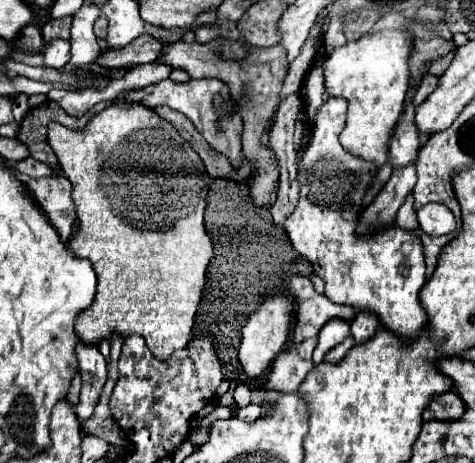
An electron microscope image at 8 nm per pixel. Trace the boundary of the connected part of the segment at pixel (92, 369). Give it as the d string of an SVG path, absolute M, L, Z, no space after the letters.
M79 341L77 345L77 359L79 359L81 381L83 381L77 415L81 421L85 421L93 415L93 409L107 381L107 363L95 345L85 345L83 341Z

